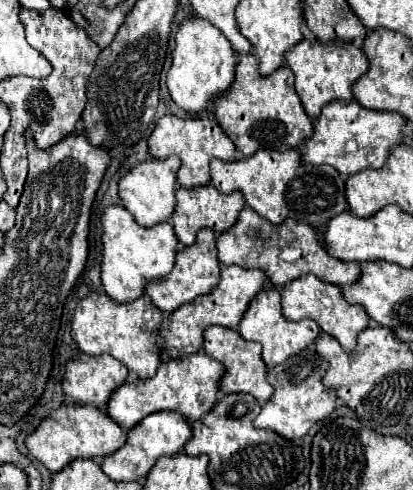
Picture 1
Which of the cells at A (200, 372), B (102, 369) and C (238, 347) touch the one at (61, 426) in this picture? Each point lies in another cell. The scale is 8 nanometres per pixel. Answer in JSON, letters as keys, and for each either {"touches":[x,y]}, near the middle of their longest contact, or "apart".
{"A":{"touches":[115,421]},"B":{"touches":[86,404]},"C":"apart"}

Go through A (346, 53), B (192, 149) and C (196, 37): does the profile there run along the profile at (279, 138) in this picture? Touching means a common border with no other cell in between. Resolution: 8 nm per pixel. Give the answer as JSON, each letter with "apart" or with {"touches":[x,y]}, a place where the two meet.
{"A":{"touches":[298,92]},"B":{"touches":[226,134]},"C":{"touches":[232,82]}}

